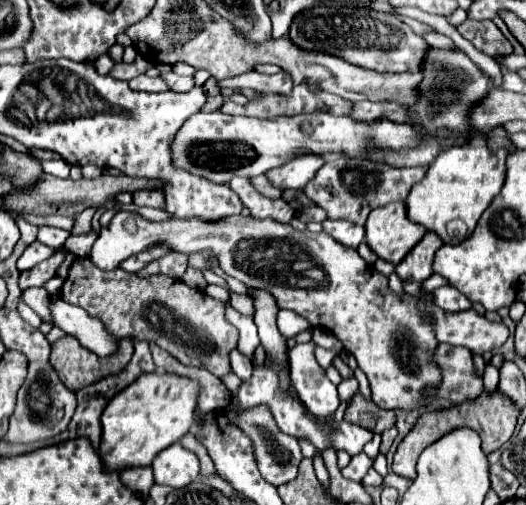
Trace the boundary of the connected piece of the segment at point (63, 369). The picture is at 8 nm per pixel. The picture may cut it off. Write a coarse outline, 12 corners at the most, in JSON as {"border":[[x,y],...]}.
{"border":[[72,335],[52,345],[62,383],[78,391],[126,367],[132,337],[100,357]]}

